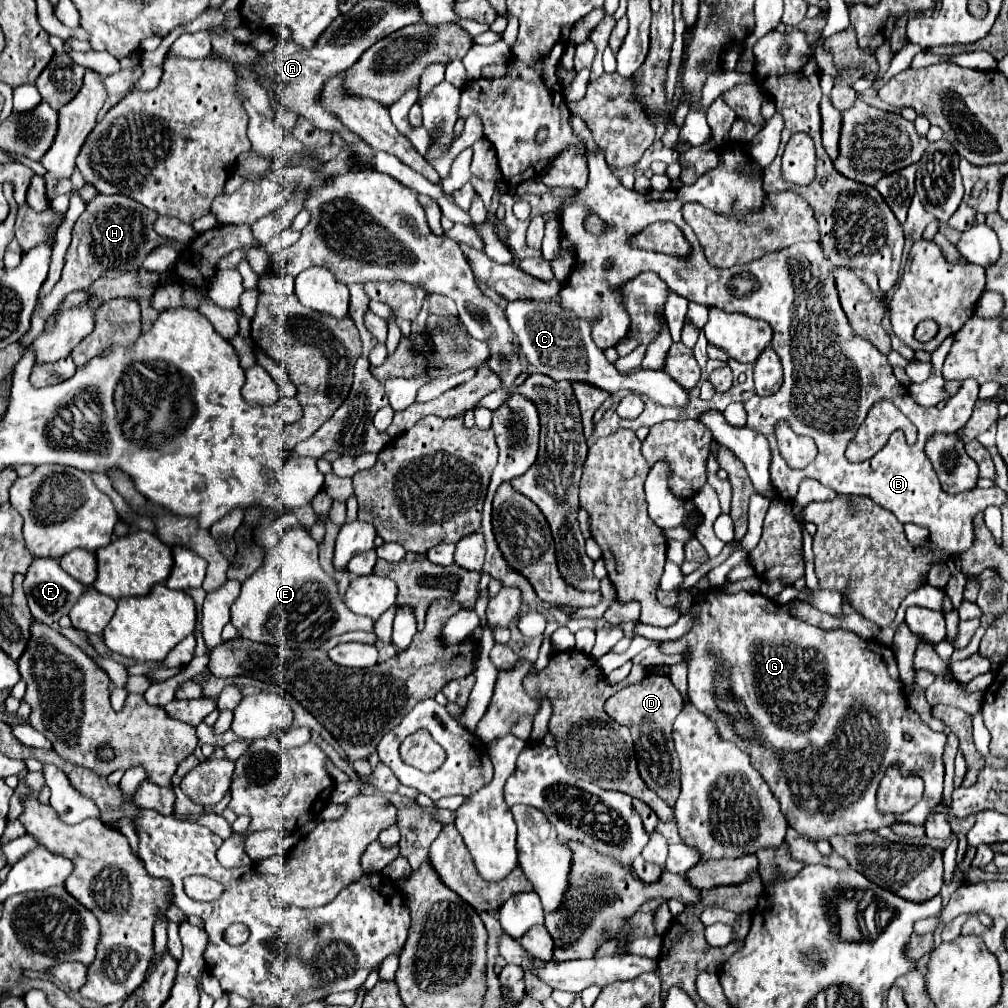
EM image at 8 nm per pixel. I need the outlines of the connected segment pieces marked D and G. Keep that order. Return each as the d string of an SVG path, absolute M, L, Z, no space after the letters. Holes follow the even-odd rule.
M648 674L642 682L634 686L622 688L614 696L610 696L604 704L606 714L614 722L630 728L636 760L638 760L638 772L646 782L646 786L654 790L670 808L674 808L676 798L680 794L680 764L678 764L678 756L670 732L672 732L672 722L682 712L682 708L684 708L684 700L680 692L672 686L670 678L654 676L654 674Z
M710 588L706 592L706 596L702 594L700 598L694 596L690 608L684 610L684 614L694 616L694 626L690 632L686 632L684 636L680 636L674 642L662 642L660 644L660 652L662 654L680 654L682 658L686 658L688 662L688 690L690 690L690 700L692 704L708 714L708 718L712 718L720 730L720 736L724 736L726 740L734 742L736 746L740 746L750 758L752 764L758 768L758 772L764 776L766 784L770 786L772 794L778 798L782 814L786 816L788 824L802 834L808 834L808 838L812 838L814 842L818 842L820 838L830 838L832 834L856 834L856 832L864 832L864 830L878 830L882 826L890 826L894 820L904 820L904 822L912 822L912 824L924 824L928 812L940 802L942 798L942 782L944 782L944 762L942 762L942 752L944 752L944 744L946 744L946 734L938 734L934 730L930 730L918 716L918 712L908 704L908 698L904 694L904 686L900 684L898 678L898 670L896 670L896 662L894 662L894 654L888 646L878 644L874 640L864 640L858 634L850 632L850 630L820 630L816 626L808 626L806 622L794 620L786 606L774 604L770 598L762 596L762 594L750 594L750 592L736 592L736 594L728 594L724 590L714 590ZM904 732L908 732L912 738L906 742L902 736ZM890 766L898 766L902 774L920 774L920 778L924 780L924 794L922 800L908 812L900 814L898 818L892 814L882 814L876 808L876 790L880 780L884 778L886 770Z

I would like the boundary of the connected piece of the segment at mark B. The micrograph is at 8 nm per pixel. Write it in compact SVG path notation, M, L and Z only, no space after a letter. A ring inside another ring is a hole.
M736 146L736 150L726 150L722 158L722 166L704 174L704 178L698 178L698 182L692 186L670 188L664 192L648 190L648 194L640 194L636 190L626 190L620 180L612 176L608 164L604 162L602 150L598 150L598 154L594 156L590 154L588 186L580 190L562 212L564 232L568 234L568 238L572 238L572 242L576 242L576 246L580 246L580 250L576 252L574 270L566 280L566 288L562 288L564 308L572 310L580 318L592 318L592 338L598 348L606 350L610 346L616 346L628 336L630 330L630 318L624 308L622 288L640 272L650 270L656 272L672 292L684 296L690 302L766 320L774 330L772 348L782 360L784 384L772 396L752 396L744 402L744 408L748 414L748 428L760 430L770 442L774 454L770 474L780 498L784 498L784 502L792 502L800 480L808 476L832 488L836 494L856 494L870 498L878 506L890 510L902 524L914 522L928 526L930 542L934 546L948 550L952 556L960 554L960 550L966 550L966 546L972 544L972 518L992 504L1002 506L1006 502L1006 492L992 486L986 490L974 488L968 490L968 494L946 494L940 488L940 482L928 458L924 458L924 442L928 440L928 434L958 432L968 422L978 400L978 382L964 380L960 392L952 396L944 408L926 408L916 404L910 398L906 386L902 388L902 384L892 374L888 358L864 338L860 338L852 330L848 318L844 318L834 282L836 266L824 256L818 242L800 242L780 252L766 254L764 258L748 262L744 266L710 266L694 231L682 218L682 206L688 202L698 202L714 212L740 214L742 218L746 212L760 210L764 196L762 180L758 176L740 174L742 162L750 160L742 146ZM588 214L596 214L604 222L604 234L594 236L584 230L584 216ZM660 220L674 222L692 244L692 254L686 260L630 246L632 236L642 232L648 224ZM608 258L612 258L612 268L604 270L604 260ZM882 398L892 400L894 406L900 408L900 412L908 416L908 420L918 428L916 444L908 446L904 432L898 430L890 436L886 446L876 456L860 464L852 464L844 456L848 440L854 438L872 404ZM782 420L788 422L794 432L806 432L816 440L818 456L804 470L792 470L778 452L774 430L776 422Z

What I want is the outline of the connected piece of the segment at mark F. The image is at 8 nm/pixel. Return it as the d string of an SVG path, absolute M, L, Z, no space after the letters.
M36 558L26 574L24 580L24 592L28 594L30 612L34 618L40 618L42 622L48 622L48 626L58 628L58 620L70 612L70 608L78 602L78 598L88 590L82 582L68 576L60 564L54 558Z

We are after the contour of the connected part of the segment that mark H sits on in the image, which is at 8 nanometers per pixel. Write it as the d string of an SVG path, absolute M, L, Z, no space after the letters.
M96 194L86 204L86 210L80 214L80 218L74 224L72 244L66 252L66 264L62 270L62 278L58 280L58 284L52 288L50 294L40 298L38 308L32 316L32 326L30 326L28 334L24 334L24 338L20 338L20 344L30 346L38 338L38 334L44 330L46 318L58 310L58 306L64 302L64 298L70 292L84 290L88 284L92 284L100 276L114 278L114 276L126 274L128 270L138 270L142 266L144 258L156 246L166 242L166 238L158 236L152 228L156 218L158 218L158 214L154 210L138 204L136 200L132 200L128 196Z

